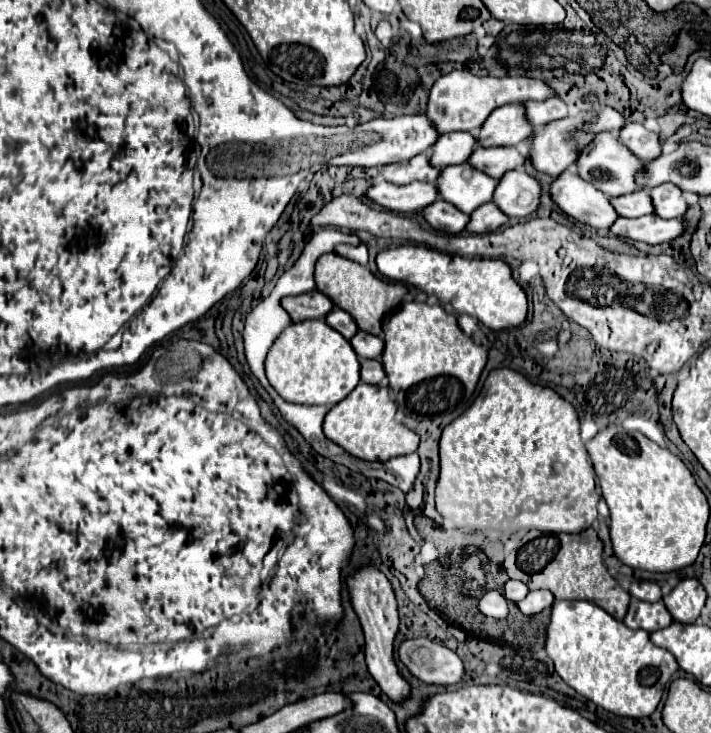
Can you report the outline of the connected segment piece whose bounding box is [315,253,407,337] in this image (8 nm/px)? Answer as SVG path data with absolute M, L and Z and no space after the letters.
M325 253L323 257L319 257L319 261L315 263L315 285L317 291L325 293L337 307L347 311L361 331L367 331L377 337L383 337L381 323L385 313L395 309L407 293L407 287L403 283L381 281L367 267L337 253Z

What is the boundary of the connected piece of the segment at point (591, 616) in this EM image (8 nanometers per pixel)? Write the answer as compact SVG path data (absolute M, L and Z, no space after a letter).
M593 601L553 603L545 651L569 687L621 717L649 717L657 709L667 681L679 669L669 651L649 641L647 631L629 629Z

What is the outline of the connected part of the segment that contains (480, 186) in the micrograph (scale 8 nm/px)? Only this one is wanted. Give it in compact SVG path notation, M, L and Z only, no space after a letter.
M469 163L445 167L437 181L439 195L457 209L463 209L463 213L473 213L479 205L489 203L497 185L497 179L481 173Z

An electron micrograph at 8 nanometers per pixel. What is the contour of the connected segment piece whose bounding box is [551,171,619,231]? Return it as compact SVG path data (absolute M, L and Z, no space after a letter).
M569 171L553 181L551 197L567 215L595 229L607 231L619 217L609 195Z

